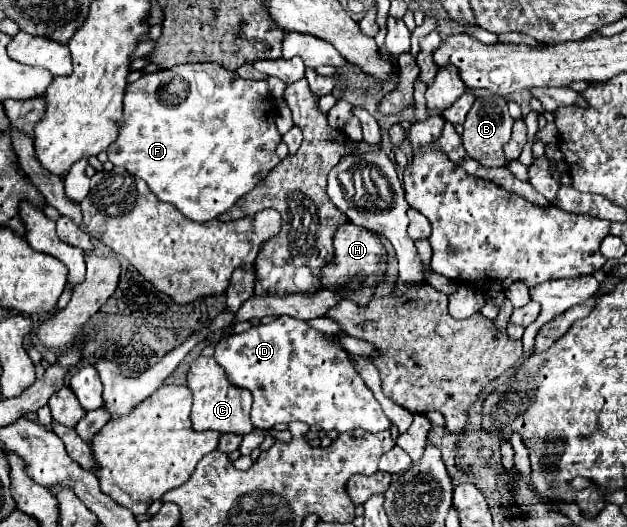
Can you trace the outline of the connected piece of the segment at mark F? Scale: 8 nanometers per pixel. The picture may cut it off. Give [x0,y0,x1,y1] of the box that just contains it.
[106,63,282,221]

